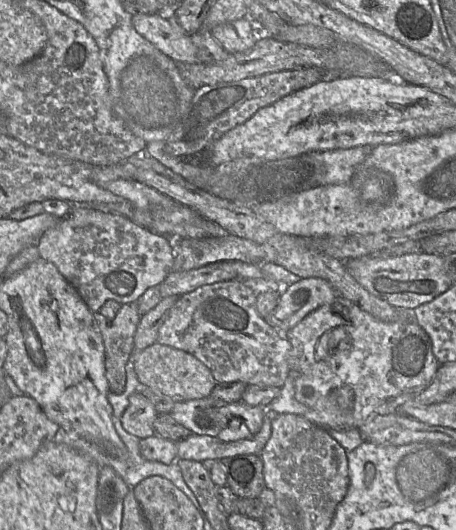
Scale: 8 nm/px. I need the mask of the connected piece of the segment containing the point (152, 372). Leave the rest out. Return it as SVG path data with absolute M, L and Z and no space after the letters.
M158 342L141 351L135 351L131 367L142 384L159 390L175 402L209 397L217 384L210 369L194 355Z

